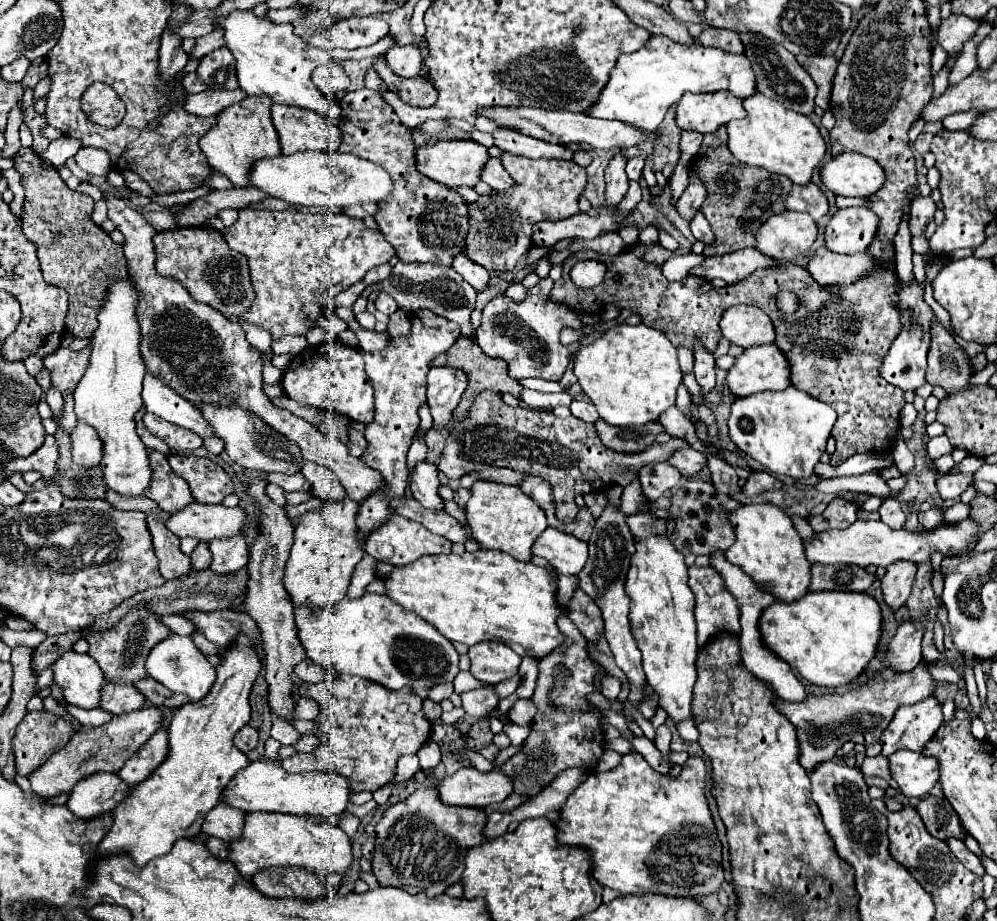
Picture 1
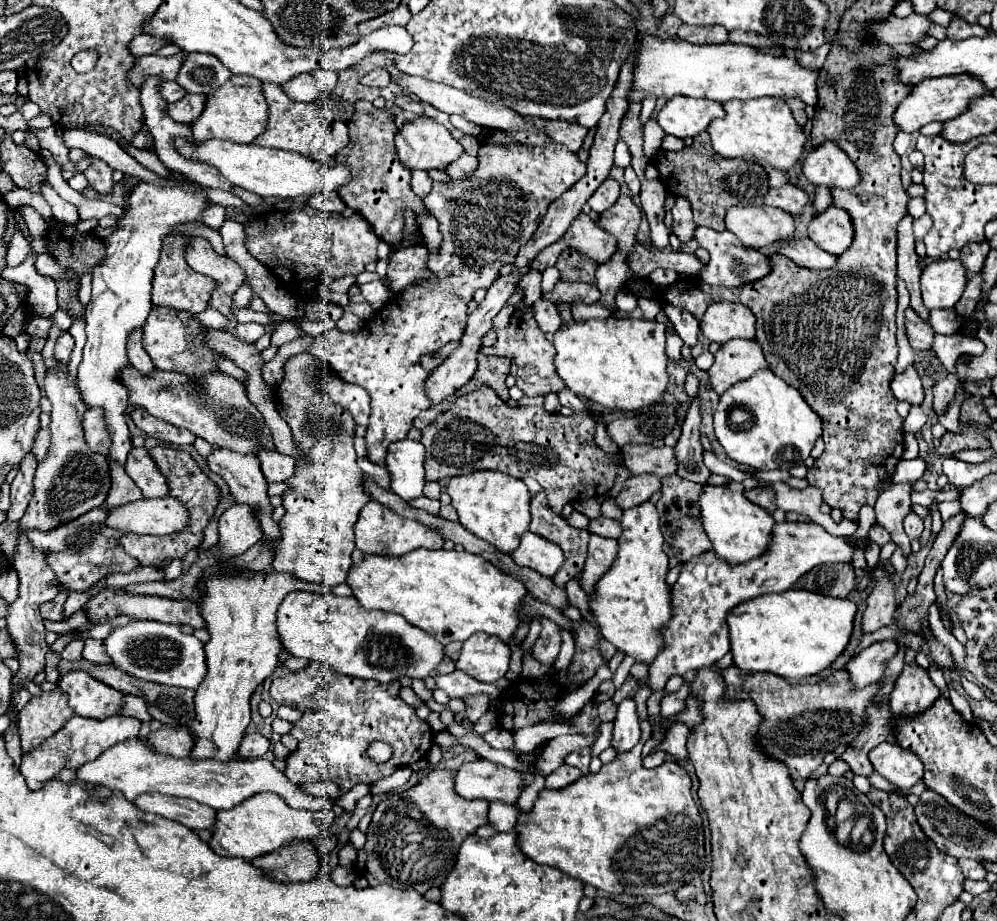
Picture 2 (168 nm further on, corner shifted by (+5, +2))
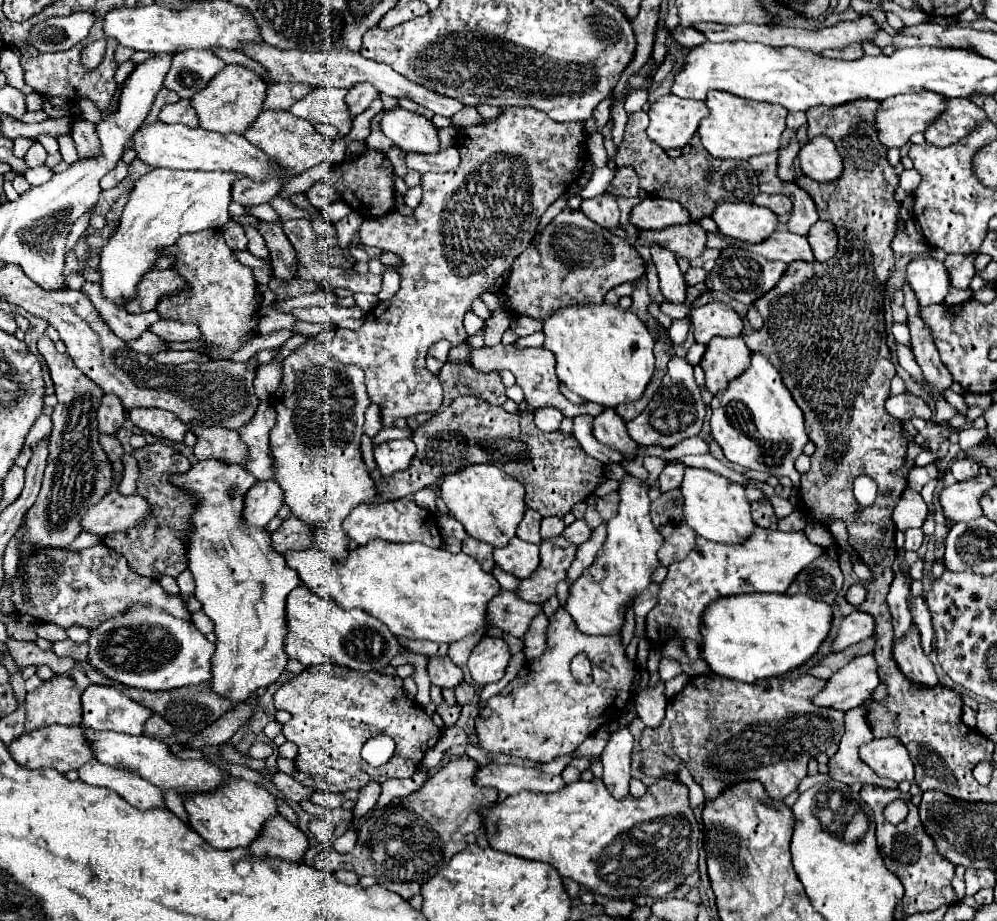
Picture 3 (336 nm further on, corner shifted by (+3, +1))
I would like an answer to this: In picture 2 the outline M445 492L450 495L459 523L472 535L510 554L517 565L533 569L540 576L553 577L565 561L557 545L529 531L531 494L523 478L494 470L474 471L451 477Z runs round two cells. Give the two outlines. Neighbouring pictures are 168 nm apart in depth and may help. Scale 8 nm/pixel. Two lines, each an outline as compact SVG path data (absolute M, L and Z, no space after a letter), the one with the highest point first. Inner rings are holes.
M480 470L451 477L446 493L452 508L458 513L459 523L479 539L509 554L519 545L521 535L529 531L531 494L523 478L494 470Z
M531 531L521 535L519 545L509 553L521 567L533 569L543 577L553 577L560 569L564 556L560 548Z

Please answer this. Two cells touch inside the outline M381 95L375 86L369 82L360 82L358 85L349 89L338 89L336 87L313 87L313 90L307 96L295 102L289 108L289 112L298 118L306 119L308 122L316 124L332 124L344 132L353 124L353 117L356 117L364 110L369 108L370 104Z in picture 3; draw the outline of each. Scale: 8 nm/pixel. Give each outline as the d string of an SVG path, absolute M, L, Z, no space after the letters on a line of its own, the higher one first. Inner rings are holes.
M360 82L358 85L349 88L348 94L345 96L347 108L350 108L350 113L356 117L364 110L369 108L370 104L376 99L380 99L381 95L375 86L369 82Z
M313 87L307 96L289 108L289 112L314 125L332 124L344 134L353 124L353 115L345 101L348 91L336 87Z

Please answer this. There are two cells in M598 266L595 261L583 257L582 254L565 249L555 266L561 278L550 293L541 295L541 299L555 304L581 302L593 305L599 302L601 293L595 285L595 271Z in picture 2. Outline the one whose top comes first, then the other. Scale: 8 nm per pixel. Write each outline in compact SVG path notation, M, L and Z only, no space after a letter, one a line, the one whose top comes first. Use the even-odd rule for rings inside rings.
M568 248L558 257L555 267L563 281L595 284L595 271L598 266L595 261L589 260L582 254Z
M560 278L556 286L553 286L552 291L542 294L541 297L541 299L555 304L581 302L581 304L593 305L599 302L601 293L595 284L563 281L563 279Z

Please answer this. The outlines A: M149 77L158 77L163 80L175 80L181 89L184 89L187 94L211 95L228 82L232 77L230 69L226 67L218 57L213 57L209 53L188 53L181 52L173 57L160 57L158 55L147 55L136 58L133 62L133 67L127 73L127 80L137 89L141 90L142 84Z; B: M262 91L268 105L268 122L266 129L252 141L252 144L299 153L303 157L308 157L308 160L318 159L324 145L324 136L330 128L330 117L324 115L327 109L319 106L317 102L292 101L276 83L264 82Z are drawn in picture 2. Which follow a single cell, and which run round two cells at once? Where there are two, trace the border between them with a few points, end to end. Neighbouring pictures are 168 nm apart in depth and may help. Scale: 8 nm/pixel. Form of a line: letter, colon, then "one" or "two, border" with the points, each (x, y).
A: two, border (185, 52), (180, 60), (175, 79)
B: one

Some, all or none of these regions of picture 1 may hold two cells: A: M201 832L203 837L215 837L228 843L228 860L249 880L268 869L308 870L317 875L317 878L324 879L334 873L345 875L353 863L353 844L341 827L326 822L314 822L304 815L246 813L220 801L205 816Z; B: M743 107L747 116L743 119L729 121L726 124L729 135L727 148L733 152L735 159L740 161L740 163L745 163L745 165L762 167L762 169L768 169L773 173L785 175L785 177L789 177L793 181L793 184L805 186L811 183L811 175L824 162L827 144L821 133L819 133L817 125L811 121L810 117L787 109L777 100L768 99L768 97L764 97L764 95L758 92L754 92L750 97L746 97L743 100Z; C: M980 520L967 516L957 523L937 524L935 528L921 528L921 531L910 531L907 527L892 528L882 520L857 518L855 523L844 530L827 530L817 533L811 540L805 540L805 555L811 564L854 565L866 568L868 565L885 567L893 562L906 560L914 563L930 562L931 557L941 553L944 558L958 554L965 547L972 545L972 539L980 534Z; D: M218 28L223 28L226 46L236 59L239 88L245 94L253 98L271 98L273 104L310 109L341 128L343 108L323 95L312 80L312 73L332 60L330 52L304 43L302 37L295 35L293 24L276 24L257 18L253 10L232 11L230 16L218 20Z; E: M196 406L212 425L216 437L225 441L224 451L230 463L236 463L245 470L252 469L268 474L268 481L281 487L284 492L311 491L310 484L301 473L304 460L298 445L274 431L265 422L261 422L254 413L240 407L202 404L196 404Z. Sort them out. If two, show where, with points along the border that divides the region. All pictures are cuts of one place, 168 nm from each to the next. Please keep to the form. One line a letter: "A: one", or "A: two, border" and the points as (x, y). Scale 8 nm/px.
A: two, border (246, 813), (242, 837), (232, 840), (228, 844)
B: one
C: one
D: one
E: two, border (300, 472), (294, 474), (268, 474)

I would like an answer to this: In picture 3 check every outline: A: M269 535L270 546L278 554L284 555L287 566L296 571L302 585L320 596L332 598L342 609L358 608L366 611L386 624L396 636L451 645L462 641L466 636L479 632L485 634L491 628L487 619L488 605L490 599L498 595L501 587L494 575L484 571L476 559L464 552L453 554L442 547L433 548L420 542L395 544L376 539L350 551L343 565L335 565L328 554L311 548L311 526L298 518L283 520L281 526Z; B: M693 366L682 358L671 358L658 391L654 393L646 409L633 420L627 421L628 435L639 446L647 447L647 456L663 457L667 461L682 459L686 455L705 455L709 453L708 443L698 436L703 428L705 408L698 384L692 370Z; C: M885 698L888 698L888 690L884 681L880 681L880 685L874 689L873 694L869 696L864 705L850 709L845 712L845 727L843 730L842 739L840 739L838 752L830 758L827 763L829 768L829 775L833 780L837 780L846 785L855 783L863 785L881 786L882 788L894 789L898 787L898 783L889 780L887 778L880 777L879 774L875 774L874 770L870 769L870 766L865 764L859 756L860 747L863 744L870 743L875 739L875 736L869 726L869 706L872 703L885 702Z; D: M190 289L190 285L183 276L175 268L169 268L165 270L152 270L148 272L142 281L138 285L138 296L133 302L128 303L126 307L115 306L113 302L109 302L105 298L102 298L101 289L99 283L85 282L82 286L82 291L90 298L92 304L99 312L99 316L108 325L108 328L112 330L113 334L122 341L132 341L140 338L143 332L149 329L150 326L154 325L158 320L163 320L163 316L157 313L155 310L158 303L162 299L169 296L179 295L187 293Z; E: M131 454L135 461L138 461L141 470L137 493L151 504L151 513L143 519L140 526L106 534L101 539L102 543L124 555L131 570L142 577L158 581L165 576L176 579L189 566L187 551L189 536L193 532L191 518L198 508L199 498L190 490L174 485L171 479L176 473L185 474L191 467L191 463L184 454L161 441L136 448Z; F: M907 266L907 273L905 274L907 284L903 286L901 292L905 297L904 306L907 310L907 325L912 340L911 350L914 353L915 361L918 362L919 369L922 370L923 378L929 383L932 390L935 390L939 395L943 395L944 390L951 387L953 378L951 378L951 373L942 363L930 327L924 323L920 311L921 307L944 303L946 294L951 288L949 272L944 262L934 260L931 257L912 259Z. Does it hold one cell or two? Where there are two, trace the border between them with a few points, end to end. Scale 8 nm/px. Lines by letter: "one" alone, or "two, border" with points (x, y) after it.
A: two, border (310, 547), (307, 549), (289, 550), (282, 554)
B: two, border (697, 435), (685, 437), (669, 448), (659, 445), (649, 445), (647, 447)
C: one
D: two, border (123, 308), (131, 313), (154, 310)
E: one
F: two, border (908, 284), (914, 295), (921, 306)

